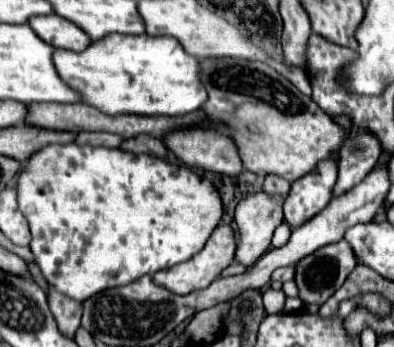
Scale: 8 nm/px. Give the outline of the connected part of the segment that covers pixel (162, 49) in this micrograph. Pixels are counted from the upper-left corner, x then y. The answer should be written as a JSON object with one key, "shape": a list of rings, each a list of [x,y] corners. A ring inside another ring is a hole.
{"shape":[[[110,34],[110,38],[92,42],[90,50],[82,54],[56,50],[54,66],[68,86],[86,94],[86,104],[106,114],[182,116],[202,108],[208,100],[198,58],[188,54],[182,44],[170,36]]]}

